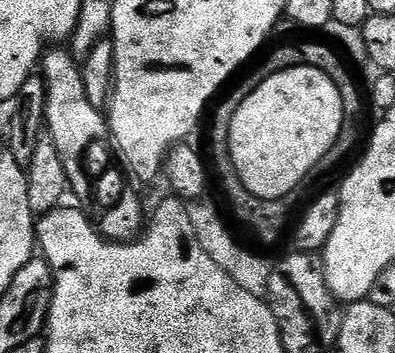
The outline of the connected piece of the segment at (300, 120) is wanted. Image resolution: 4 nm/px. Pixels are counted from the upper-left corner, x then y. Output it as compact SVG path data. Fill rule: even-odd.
M323 67L286 68L267 76L238 106L234 122L230 122L228 149L242 186L267 200L293 195L316 163L335 146L344 120L342 94Z

